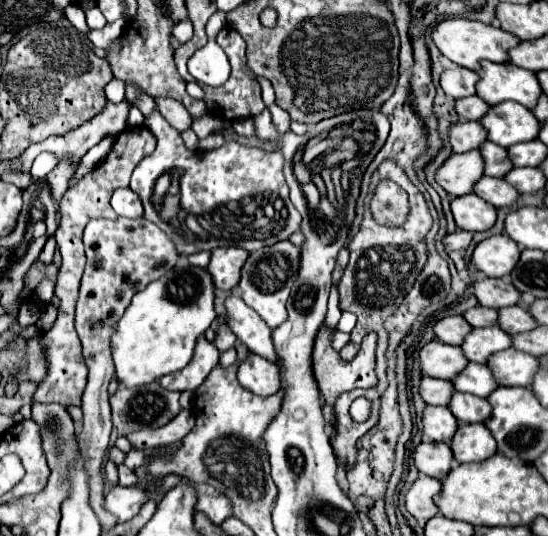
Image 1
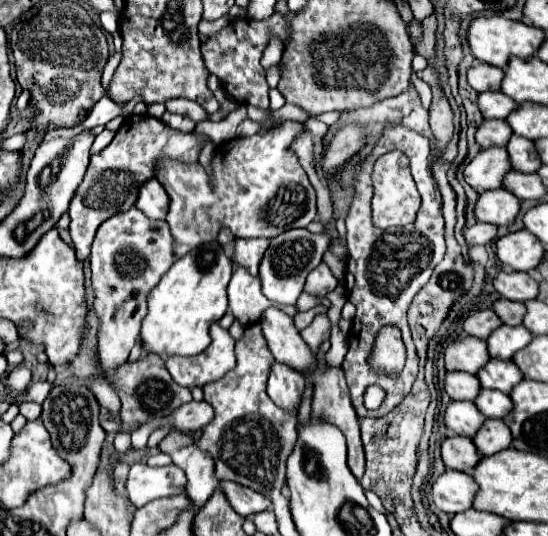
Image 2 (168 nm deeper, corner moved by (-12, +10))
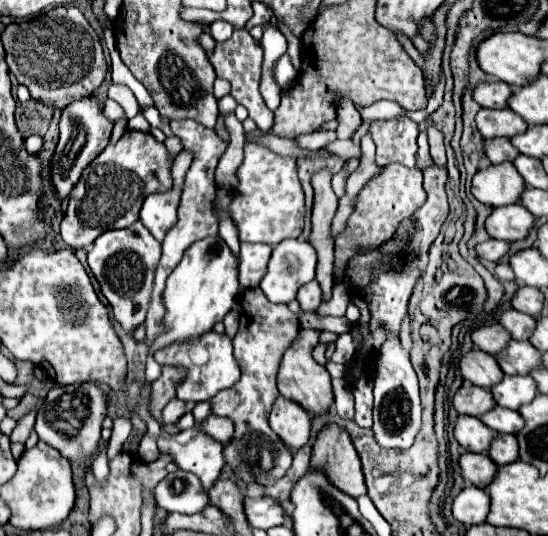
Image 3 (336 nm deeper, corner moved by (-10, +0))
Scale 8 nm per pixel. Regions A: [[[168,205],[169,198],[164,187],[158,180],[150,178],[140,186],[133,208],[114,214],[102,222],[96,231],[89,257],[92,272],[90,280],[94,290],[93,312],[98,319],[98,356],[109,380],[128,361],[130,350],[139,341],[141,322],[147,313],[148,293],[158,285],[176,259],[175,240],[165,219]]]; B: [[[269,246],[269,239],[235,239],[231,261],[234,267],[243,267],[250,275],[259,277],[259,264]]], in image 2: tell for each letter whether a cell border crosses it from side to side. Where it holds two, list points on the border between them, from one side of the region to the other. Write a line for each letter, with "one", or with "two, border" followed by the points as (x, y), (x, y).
A: two, border (134, 207), (137, 207), (151, 218), (164, 219)
B: one

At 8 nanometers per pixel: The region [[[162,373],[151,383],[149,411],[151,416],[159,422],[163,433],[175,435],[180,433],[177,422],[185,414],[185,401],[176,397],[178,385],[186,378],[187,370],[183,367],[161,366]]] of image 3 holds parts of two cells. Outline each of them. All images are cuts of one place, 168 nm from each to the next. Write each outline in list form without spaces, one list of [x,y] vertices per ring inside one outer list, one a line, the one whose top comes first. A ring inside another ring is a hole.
[[[161,366],[162,373],[157,380],[151,383],[152,392],[150,396],[149,411],[151,416],[159,422],[163,433],[175,435],[180,433],[177,423],[165,423],[162,420],[162,411],[168,402],[176,397],[178,385],[186,378],[187,370],[183,367]]]
[[[174,397],[168,402],[167,406],[163,408],[162,420],[165,423],[177,423],[179,418],[187,411],[185,403],[185,401],[180,400],[178,397]]]

